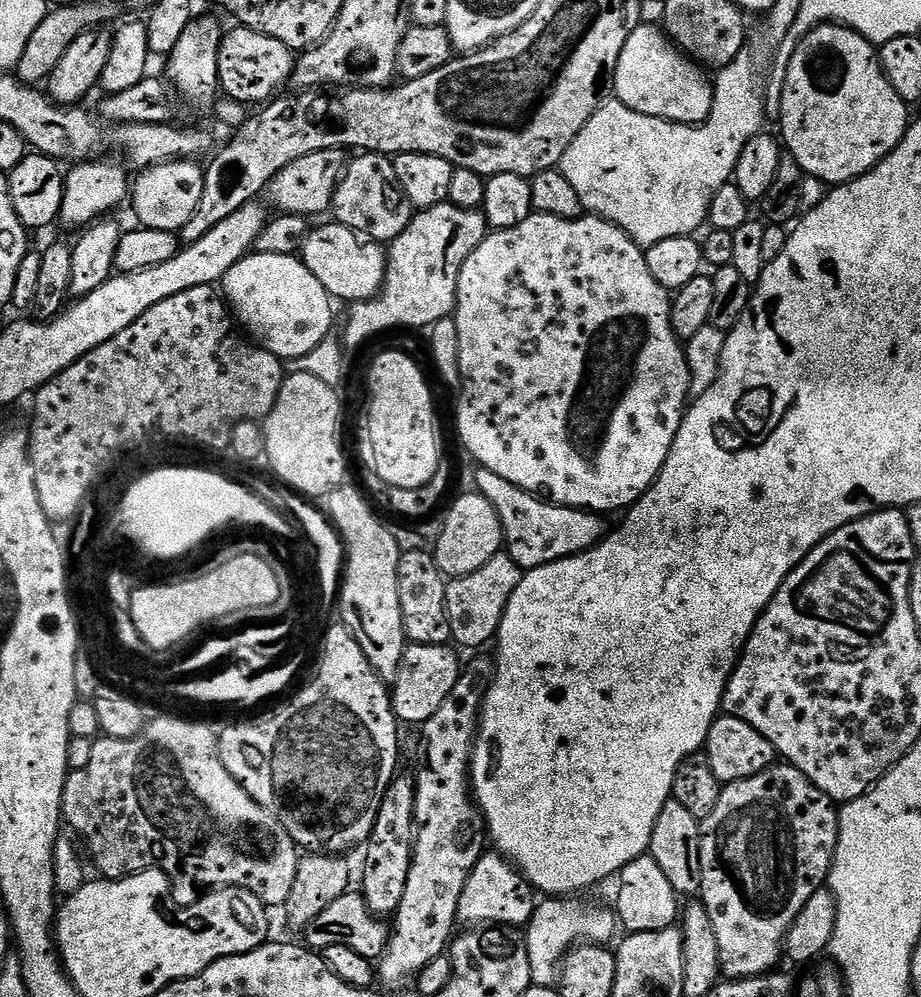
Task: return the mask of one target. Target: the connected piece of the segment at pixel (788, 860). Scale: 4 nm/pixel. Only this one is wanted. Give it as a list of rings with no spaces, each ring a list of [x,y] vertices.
[[[777,762],[772,767],[762,770],[762,774],[754,774],[750,778],[742,778],[736,780],[732,784],[726,784],[721,787],[720,797],[718,798],[718,806],[714,806],[714,810],[706,817],[702,822],[702,831],[700,833],[700,857],[702,858],[702,882],[700,883],[700,891],[698,893],[699,899],[706,906],[706,910],[710,914],[710,922],[714,922],[714,930],[718,934],[718,954],[720,955],[720,970],[725,977],[733,980],[749,980],[752,976],[763,976],[775,969],[776,964],[782,960],[782,953],[784,952],[784,941],[788,939],[788,931],[790,926],[798,918],[798,914],[802,910],[802,906],[806,906],[806,902],[810,902],[810,894],[814,894],[818,889],[825,887],[828,879],[828,872],[832,869],[832,859],[836,853],[836,847],[838,846],[838,834],[840,833],[840,813],[837,805],[825,794],[822,790],[818,790],[818,786],[814,786],[810,782],[810,778],[806,778],[806,774],[802,774],[802,770],[793,768],[791,764],[787,762]]]

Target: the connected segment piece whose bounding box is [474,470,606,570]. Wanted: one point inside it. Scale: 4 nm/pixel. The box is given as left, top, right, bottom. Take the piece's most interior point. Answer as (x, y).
(536, 532)

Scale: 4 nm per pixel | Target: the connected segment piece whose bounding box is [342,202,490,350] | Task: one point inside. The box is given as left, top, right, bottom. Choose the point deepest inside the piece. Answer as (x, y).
(420, 288)

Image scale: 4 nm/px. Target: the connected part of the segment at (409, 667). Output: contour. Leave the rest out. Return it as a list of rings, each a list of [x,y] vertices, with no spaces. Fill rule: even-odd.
[[[409,643],[402,654],[394,683],[391,685],[392,708],[396,711],[397,721],[401,725],[416,724],[422,726],[431,716],[438,714],[442,702],[446,702],[450,690],[458,682],[462,671],[461,653],[448,644]]]

